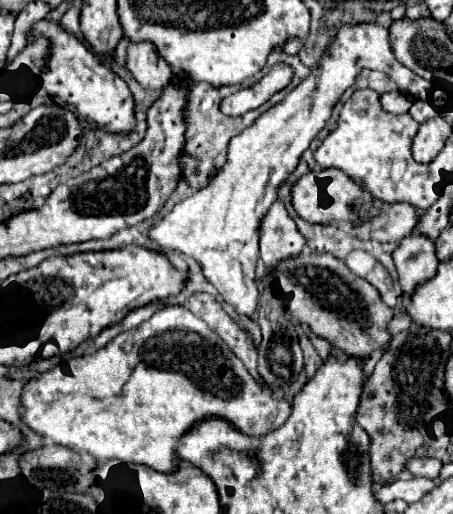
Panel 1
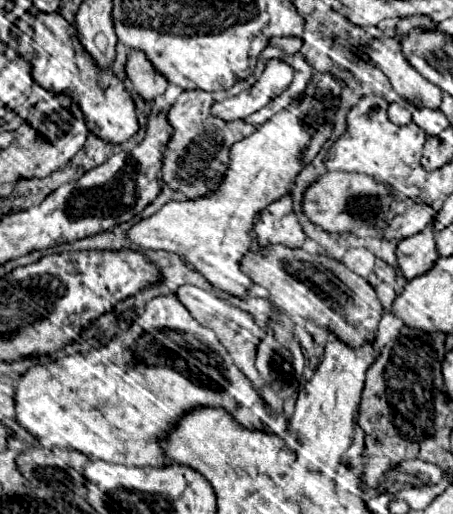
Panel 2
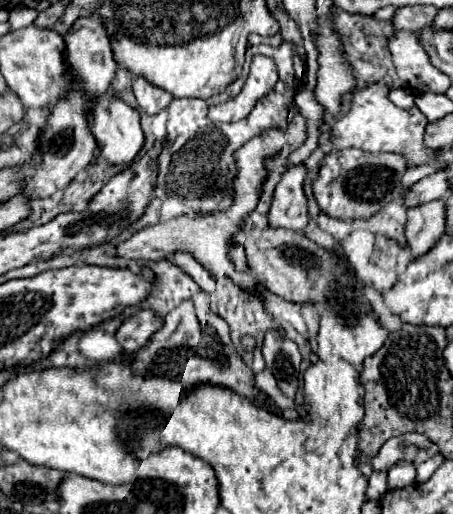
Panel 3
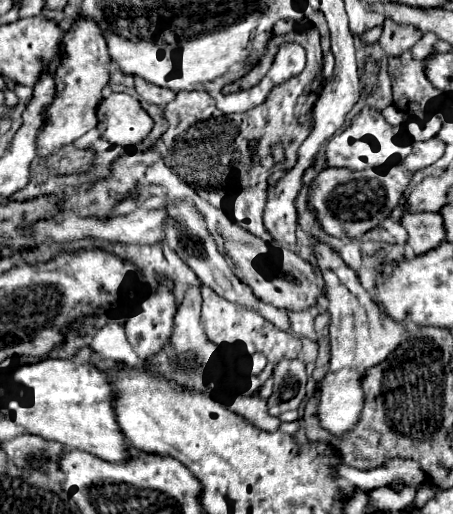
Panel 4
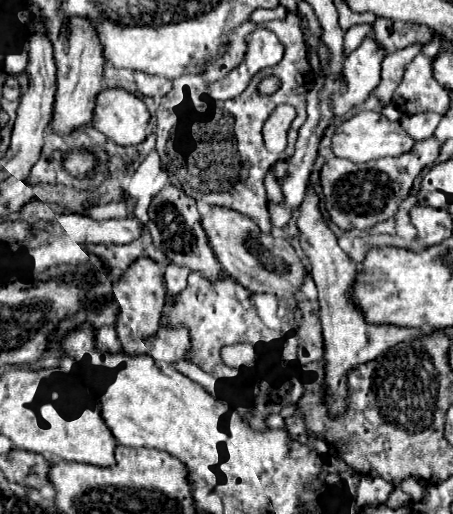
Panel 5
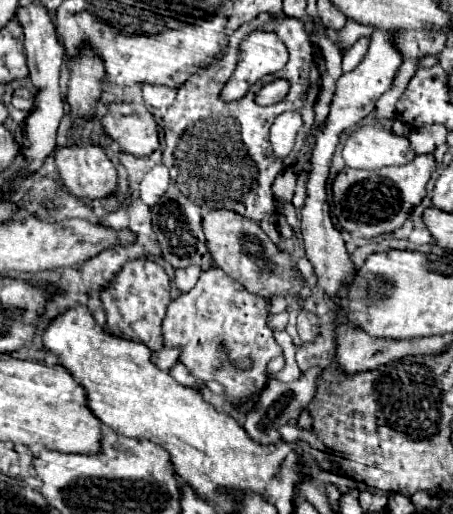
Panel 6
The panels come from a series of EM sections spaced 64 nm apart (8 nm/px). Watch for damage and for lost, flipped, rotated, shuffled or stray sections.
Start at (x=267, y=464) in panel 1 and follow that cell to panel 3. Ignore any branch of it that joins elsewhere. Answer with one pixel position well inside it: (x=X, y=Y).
(x=294, y=482)

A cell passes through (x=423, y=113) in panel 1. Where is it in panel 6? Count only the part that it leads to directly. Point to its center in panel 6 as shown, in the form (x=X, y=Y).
(x=427, y=139)

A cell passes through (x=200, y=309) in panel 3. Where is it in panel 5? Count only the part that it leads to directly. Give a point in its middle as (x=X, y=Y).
(x=221, y=313)

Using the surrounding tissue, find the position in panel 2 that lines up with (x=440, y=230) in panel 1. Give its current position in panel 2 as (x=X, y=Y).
(x=442, y=233)

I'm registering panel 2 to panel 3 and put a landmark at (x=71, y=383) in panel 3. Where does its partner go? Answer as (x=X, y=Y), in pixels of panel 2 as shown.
(x=80, y=370)

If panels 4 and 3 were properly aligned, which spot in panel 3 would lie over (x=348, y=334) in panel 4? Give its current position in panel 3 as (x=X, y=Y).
(x=338, y=325)

